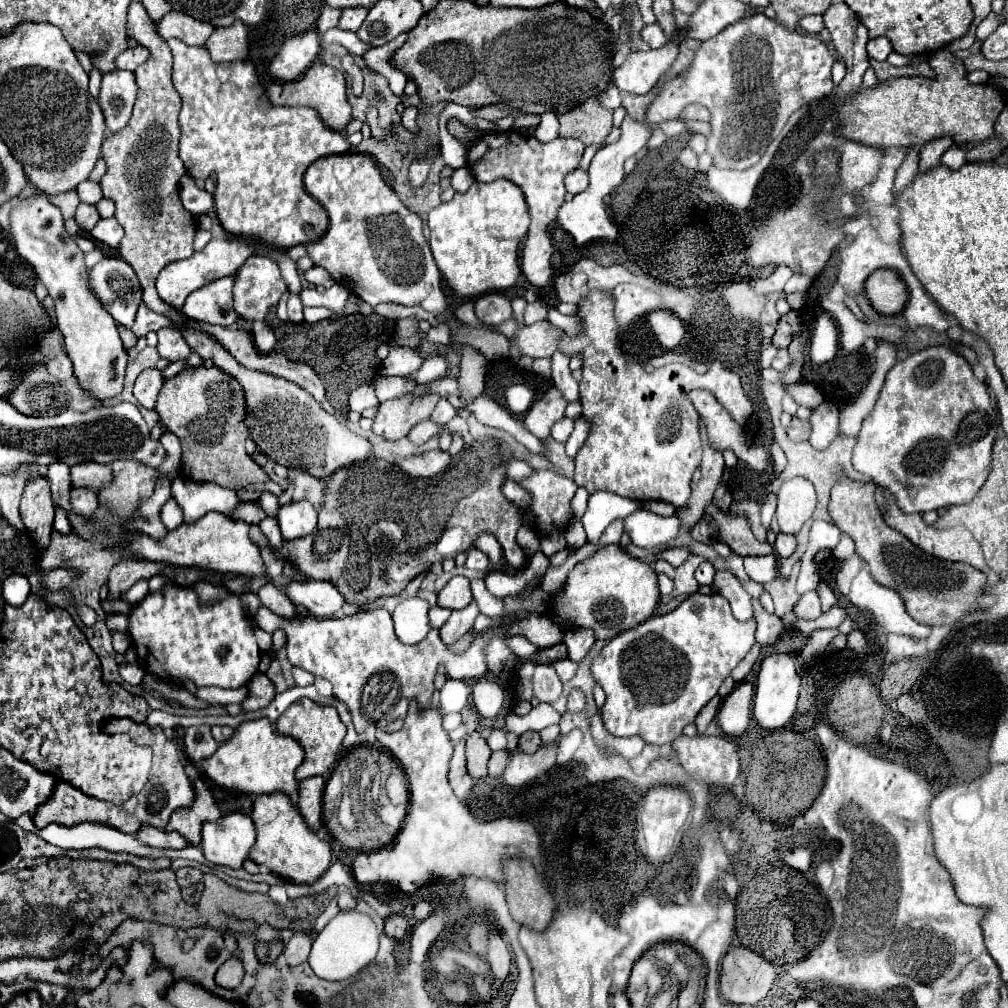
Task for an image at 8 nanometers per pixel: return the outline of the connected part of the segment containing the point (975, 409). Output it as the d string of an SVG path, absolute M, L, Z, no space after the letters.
M931 346L931 348L925 348L921 352L911 354L903 362L897 362L887 372L885 384L883 384L881 394L879 394L879 398L875 402L875 408L863 420L861 432L857 436L857 446L855 446L855 452L853 452L853 466L861 474L869 476L871 480L875 480L883 488L887 488L895 496L895 500L897 500L899 508L903 508L903 512L919 512L921 514L921 512L927 512L927 510L937 510L937 508L945 508L945 506L953 506L953 504L967 504L979 492L979 488L983 486L983 482L989 476L989 468L991 468L991 446L995 442L995 436L997 436L997 414L995 414L995 408L991 406L991 396L989 396L987 384L975 378L969 362L963 356L955 354L947 346Z

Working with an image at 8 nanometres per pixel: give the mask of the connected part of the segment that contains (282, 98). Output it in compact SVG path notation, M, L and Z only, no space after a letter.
M311 64L307 68L307 72L301 74L301 78L293 80L293 82L273 82L267 88L267 96L269 102L273 106L309 106L315 108L321 116L321 120L333 128L333 130L345 130L345 126L351 120L351 104L347 100L347 92L345 92L345 78L343 72L325 66L325 64Z

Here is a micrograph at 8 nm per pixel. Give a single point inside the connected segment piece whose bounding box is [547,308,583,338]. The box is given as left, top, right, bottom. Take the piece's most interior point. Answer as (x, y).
(572, 325)

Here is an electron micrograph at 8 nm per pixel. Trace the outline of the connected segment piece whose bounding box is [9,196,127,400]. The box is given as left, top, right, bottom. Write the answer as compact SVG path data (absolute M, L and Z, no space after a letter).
M47 196L17 198L17 204L9 212L9 226L19 256L35 268L37 278L47 286L49 296L55 300L57 328L65 338L65 352L73 362L79 384L97 400L117 396L123 388L127 354L115 320L89 286L85 254L79 250L75 238L67 234L61 210L53 206Z

